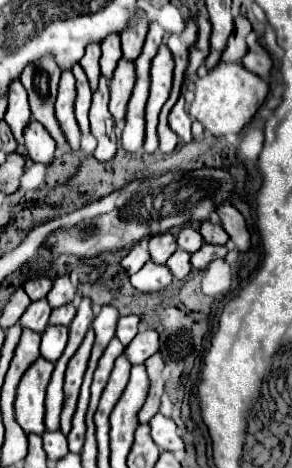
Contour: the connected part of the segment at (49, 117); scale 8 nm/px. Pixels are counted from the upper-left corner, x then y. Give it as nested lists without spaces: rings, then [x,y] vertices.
[[[43,56],[37,64],[29,64],[19,80],[23,82],[27,94],[29,94],[29,106],[31,114],[35,120],[45,124],[47,132],[55,138],[57,142],[57,154],[65,154],[69,150],[67,140],[57,124],[55,118],[55,96],[57,96],[57,82],[61,76],[61,68],[53,60],[53,56]]]

